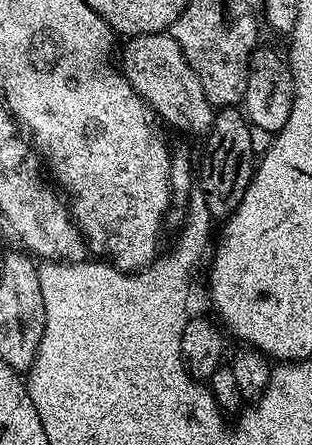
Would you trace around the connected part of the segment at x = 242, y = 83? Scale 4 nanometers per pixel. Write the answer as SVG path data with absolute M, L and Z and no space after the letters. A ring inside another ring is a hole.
M175 22L168 30L168 35L180 46L188 66L200 78L204 86L204 98L215 109L232 108L242 104L248 90L248 66L250 55L259 47L260 36L234 36L232 40L202 40L202 32L194 32L192 22Z

